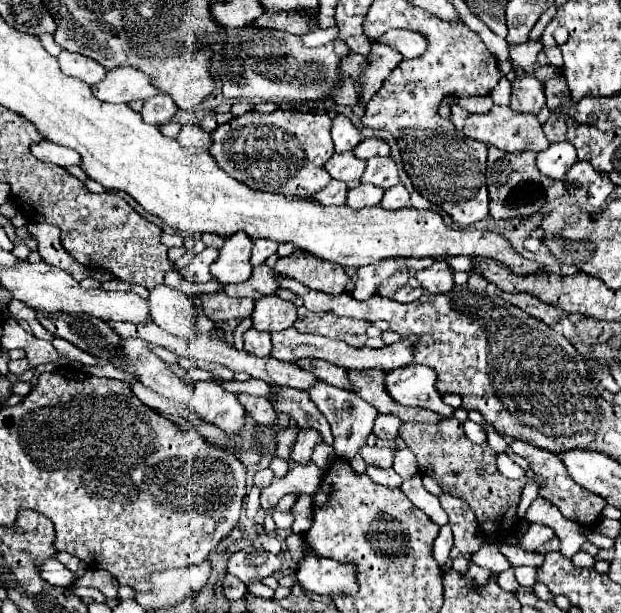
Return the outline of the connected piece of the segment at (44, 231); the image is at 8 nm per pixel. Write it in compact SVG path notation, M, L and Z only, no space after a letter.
M27 224L27 230L35 236L37 240L37 250L43 258L43 262L47 262L49 266L55 266L55 268L61 268L65 270L67 274L71 274L77 282L81 282L83 278L89 278L89 270L79 266L67 252L65 248L61 246L61 240L59 240L59 228L55 226L49 226L49 224Z

